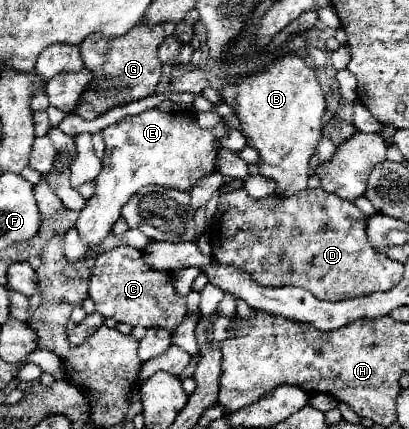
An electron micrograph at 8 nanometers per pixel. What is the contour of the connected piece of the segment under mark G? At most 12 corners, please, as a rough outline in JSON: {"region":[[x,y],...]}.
{"region":[[162,26],[80,44],[94,80],[76,114],[152,96],[162,80]]}

